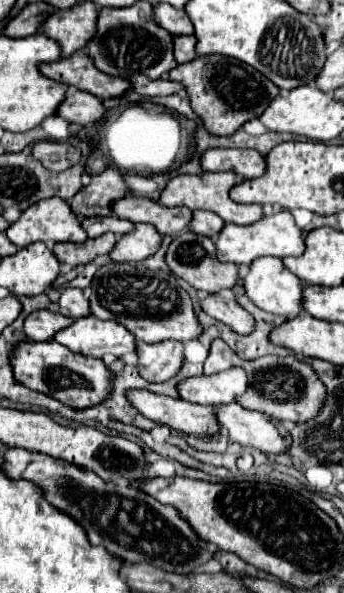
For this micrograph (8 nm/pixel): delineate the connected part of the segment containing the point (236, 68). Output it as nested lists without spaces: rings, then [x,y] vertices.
[[[201,56],[191,64],[181,64],[169,72],[169,80],[181,82],[191,100],[191,108],[201,116],[205,128],[215,136],[231,136],[245,122],[259,118],[273,98],[279,96],[279,88],[267,80],[255,68],[227,56]]]

